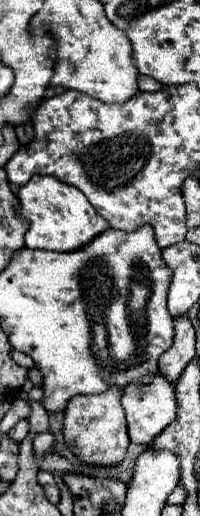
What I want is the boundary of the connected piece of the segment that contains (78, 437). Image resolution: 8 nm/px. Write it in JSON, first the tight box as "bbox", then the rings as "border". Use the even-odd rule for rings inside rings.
{"bbox":[63,386,129,466],"border":[[[109,386],[103,394],[77,394],[73,400],[67,402],[65,408],[65,424],[63,434],[69,448],[89,464],[103,464],[113,466],[123,460],[129,436],[127,436],[127,422],[125,412],[121,406],[123,390],[117,386]]]}

